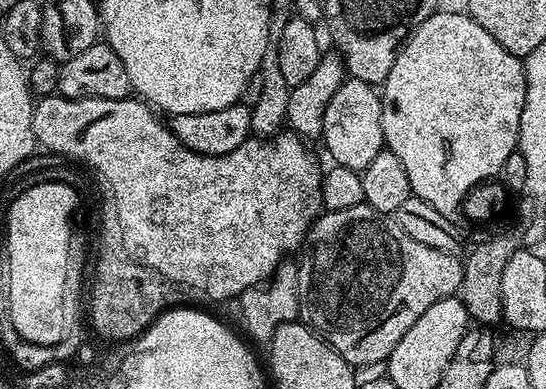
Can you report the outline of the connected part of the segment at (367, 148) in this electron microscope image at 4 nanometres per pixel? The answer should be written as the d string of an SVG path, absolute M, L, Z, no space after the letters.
M352 77L335 89L335 97L327 101L327 113L323 113L323 129L321 139L329 150L332 162L339 167L346 167L358 173L365 171L371 161L385 147L383 137L383 105L381 92L367 81L359 81Z

